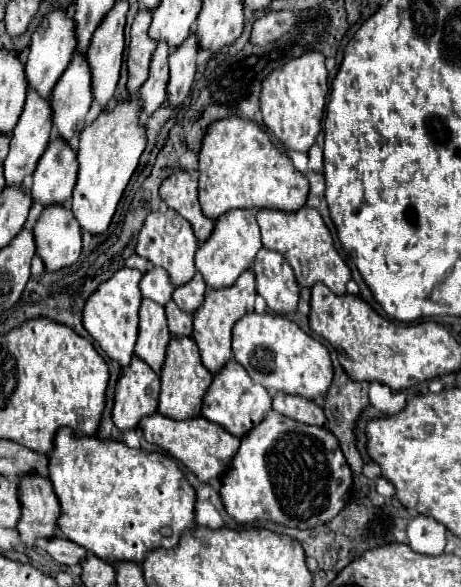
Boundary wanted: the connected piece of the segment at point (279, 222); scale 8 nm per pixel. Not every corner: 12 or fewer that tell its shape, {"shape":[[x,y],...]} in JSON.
{"shape":[[257,212],[261,242],[299,286],[347,292],[351,270],[321,214]]}

